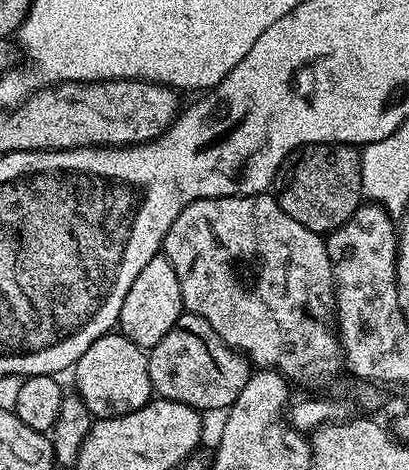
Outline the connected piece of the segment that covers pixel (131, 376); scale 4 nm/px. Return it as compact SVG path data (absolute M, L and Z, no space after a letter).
M121 332L103 334L74 364L74 389L85 400L85 408L96 419L116 418L129 412L137 412L148 402L152 401L153 391L149 380L149 364L144 347L133 344Z

